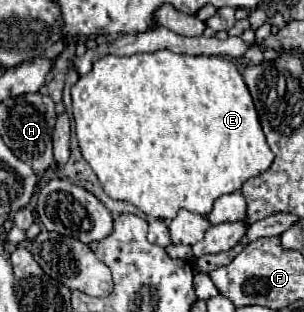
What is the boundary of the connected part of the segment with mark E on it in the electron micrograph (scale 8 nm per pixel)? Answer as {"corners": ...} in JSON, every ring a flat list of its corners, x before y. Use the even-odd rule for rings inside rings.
{"corners":[[170,50,146,52,146,54,134,54,134,56,112,56,110,54,110,56,96,60,94,68,88,74,80,76,80,80,72,86,72,102,74,102,76,138,78,138,82,156,90,164,94,174,98,176,104,192,114,200,134,204,138,210,142,210,144,214,148,214,152,218,170,222,176,218,176,212,180,208,186,208,192,214,206,216,206,214,210,214,216,198,240,190,248,178,254,178,256,174,262,174,264,170,268,170,274,160,274,154,266,144,266,138,264,138,256,108,252,102,252,96,248,92,248,86,246,86,242,74,238,72,238,68,234,66,234,62,226,60,222,56,186,56,186,54,172,54]]}

